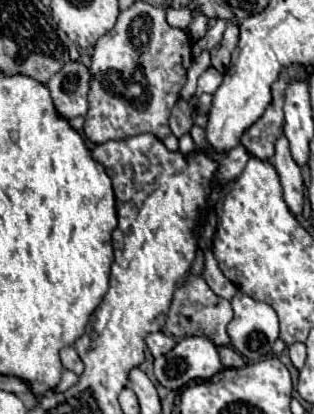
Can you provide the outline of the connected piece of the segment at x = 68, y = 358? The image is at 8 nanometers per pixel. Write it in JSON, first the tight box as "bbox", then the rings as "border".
{"bbox":[60,346,84,376],"border":[[[74,346],[62,348],[62,350],[60,350],[60,360],[62,360],[62,366],[64,366],[66,370],[70,370],[70,372],[74,372],[74,374],[78,374],[78,376],[82,374],[84,364],[82,364],[82,360],[78,358]]]}

